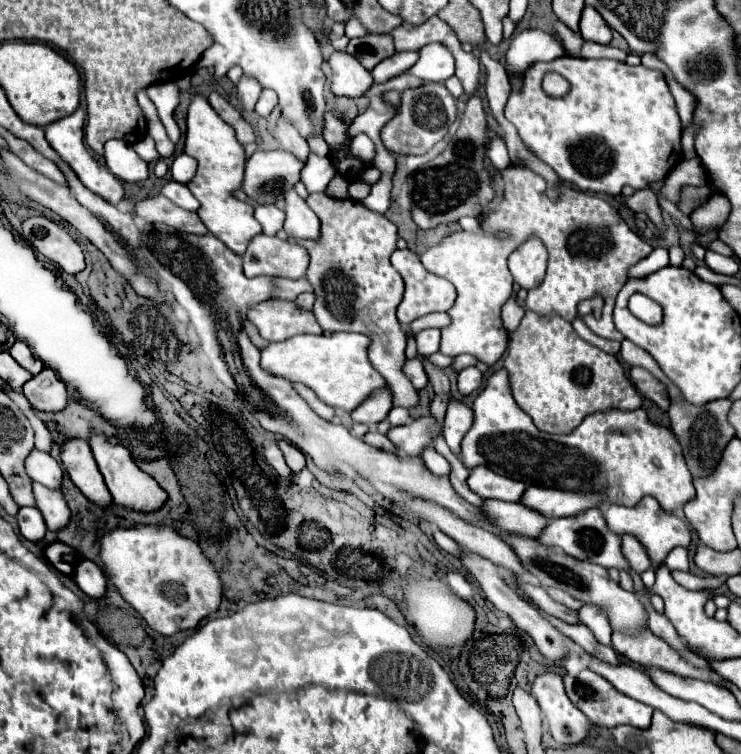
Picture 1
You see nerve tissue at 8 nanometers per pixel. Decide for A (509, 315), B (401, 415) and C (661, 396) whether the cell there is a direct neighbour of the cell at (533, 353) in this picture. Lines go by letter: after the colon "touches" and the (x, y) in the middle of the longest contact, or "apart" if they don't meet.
A: touches (518, 324)
B: apart
C: touches (634, 386)

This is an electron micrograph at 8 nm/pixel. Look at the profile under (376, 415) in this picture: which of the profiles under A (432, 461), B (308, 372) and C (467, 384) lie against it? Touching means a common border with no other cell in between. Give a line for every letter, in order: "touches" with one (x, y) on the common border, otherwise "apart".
A: apart
B: touches (366, 398)
C: apart

